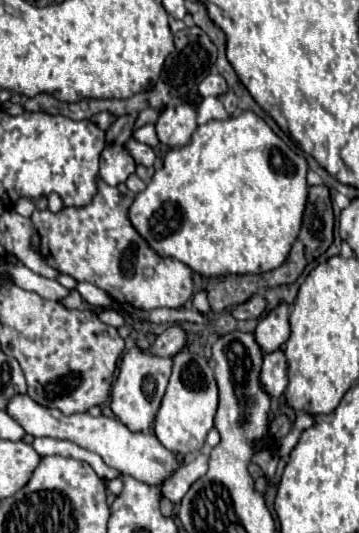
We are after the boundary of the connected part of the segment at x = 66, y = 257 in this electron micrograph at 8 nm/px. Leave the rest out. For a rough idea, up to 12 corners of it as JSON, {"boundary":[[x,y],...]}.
{"boundary":[[126,184],[36,210],[40,256],[140,310],[182,308],[192,270],[128,218]]}

